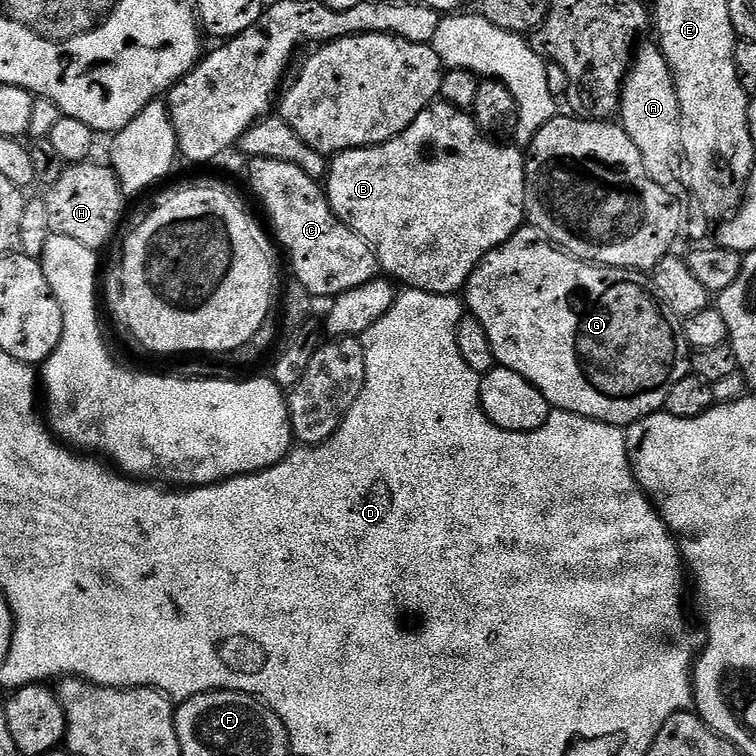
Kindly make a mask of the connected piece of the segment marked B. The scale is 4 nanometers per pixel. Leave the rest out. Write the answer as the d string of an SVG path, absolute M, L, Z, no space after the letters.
M433 102L428 105L414 122L402 133L388 140L385 144L373 144L370 148L352 148L349 152L340 152L331 157L326 173L326 195L332 212L350 230L357 232L374 250L376 263L384 268L393 281L399 282L408 288L417 288L423 292L433 292L439 296L451 296L459 293L472 277L472 271L480 264L480 260L488 252L506 243L525 223L524 195L526 194L526 178L524 166L526 156L519 147L499 148L495 139L489 138L480 131L475 119L465 109L455 108L443 102Z

